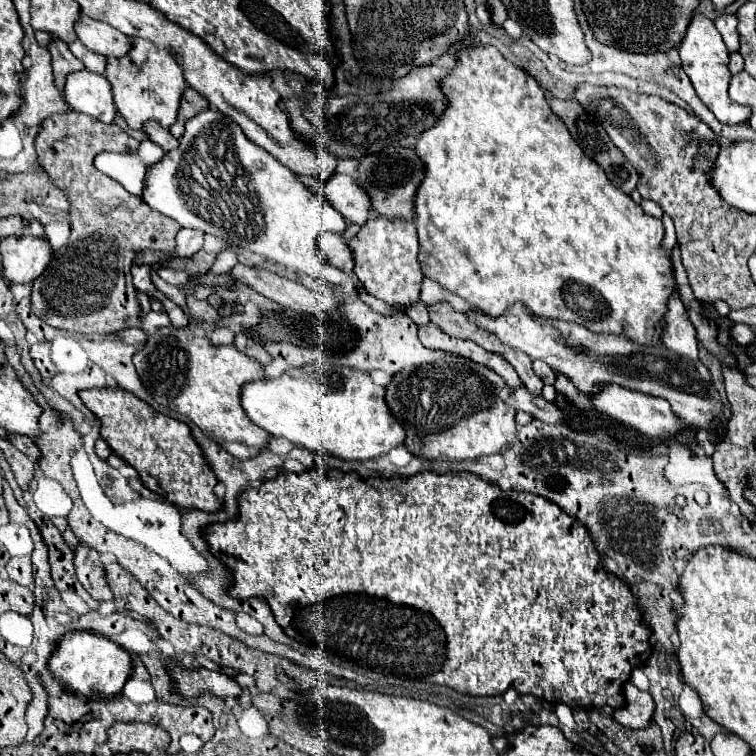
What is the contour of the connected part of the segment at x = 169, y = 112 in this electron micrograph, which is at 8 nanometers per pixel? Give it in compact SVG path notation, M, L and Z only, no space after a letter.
M133 41L131 53L121 59L111 59L105 67L105 77L111 83L111 91L115 97L115 105L119 113L125 117L127 125L133 129L141 129L145 121L155 119L161 127L171 127L177 117L179 101L183 91L187 89L187 81L183 81L183 69L179 69L179 61L175 61L175 53L169 49L143 49L141 41Z

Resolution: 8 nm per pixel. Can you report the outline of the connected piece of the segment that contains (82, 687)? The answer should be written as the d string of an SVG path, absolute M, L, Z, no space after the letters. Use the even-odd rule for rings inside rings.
M75 631L61 639L59 647L49 657L49 671L67 691L75 695L87 699L109 699L123 689L127 677L131 675L131 657L107 637L99 637L87 631Z

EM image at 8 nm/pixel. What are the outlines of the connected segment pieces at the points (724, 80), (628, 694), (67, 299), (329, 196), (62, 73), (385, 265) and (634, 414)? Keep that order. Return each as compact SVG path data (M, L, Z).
M693 15L691 17L691 23L687 27L687 35L683 37L683 41L679 45L679 55L683 61L683 69L685 69L687 77L691 79L693 89L697 91L699 99L711 109L711 113L721 123L735 125L735 123L745 123L749 119L749 115L751 115L749 107L733 103L727 95L727 85L729 85L729 77L731 77L729 69L727 69L729 53L727 53L725 43L723 43L723 39L721 39L721 35L715 29L711 19L707 19L705 15Z
M629 681L623 687L625 691L625 705L615 709L613 719L629 729L645 729L651 723L653 715L653 699L647 691L633 687Z
M67 111L55 117L47 117L41 121L41 129L35 137L35 151L39 155L39 163L49 173L49 177L61 189L69 191L71 199L71 237L69 243L61 249L63 253L55 253L51 265L33 281L31 289L31 309L33 313L51 327L63 329L71 335L93 335L93 333L113 333L125 327L139 327L139 303L135 299L133 283L131 283L131 263L135 253L145 249L155 251L173 251L175 249L175 233L181 229L177 221L171 217L163 217L159 211L153 211L141 197L131 197L117 181L99 173L93 167L93 157L99 151L123 151L133 153L139 149L139 141L129 137L119 125L99 123L93 117L83 113Z
M333 173L329 181L325 181L321 189L317 189L317 193L321 193L351 223L363 225L369 219L371 201L367 193L355 183L355 177Z
M51 35L51 43L49 43L48 50L51 53L55 85L63 91L67 73L69 71L81 71L83 63L69 51L69 45L65 41L59 41L59 37L55 37L55 35Z
M373 217L349 241L349 249L355 259L355 275L369 295L401 311L411 303L419 303L423 273L417 261L419 241L413 221L389 221L383 217Z
M603 385L599 389L599 393L591 393L587 397L589 397L589 403L593 405L595 411L599 411L603 415L609 415L609 417L621 421L623 425L633 427L633 429L645 433L647 437L669 439L671 435L675 435L681 429L679 419L675 417L675 413L671 411L671 407L665 399L651 397L651 395L645 395L645 393L635 393L635 391L619 387L619 385Z

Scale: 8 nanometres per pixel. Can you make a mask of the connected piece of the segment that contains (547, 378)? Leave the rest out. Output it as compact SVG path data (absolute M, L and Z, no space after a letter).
M533 361L533 369L535 369L535 375L537 375L545 385L553 385L553 383L555 383L555 371L553 371L545 361Z

